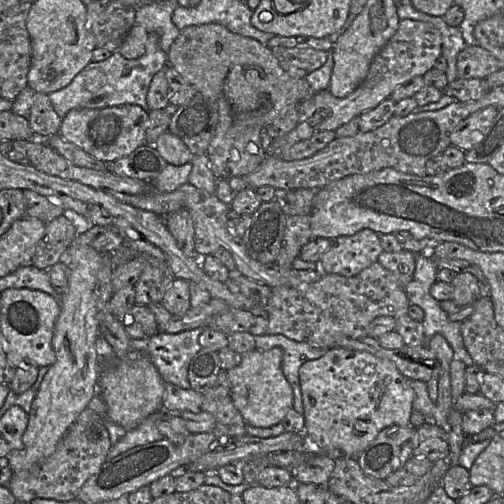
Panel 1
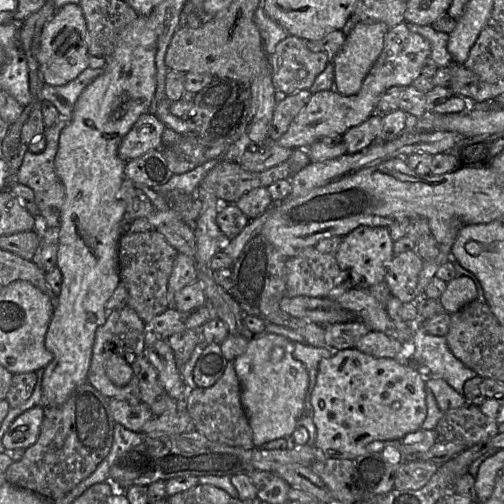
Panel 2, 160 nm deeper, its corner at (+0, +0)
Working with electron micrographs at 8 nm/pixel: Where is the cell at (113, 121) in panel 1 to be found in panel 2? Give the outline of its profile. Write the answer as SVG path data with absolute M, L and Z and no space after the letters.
M152 113L141 115L123 137L118 156L127 162L138 158L150 150L162 147L162 134L166 126Z

